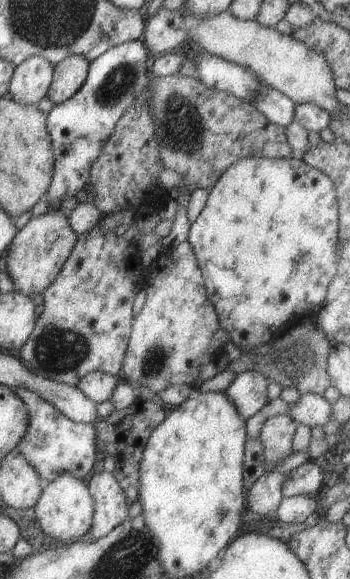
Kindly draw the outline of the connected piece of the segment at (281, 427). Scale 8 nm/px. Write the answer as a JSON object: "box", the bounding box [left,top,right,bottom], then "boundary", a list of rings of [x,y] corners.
{"box":[259,415,297,470],"boundary":[[[276,415],[266,418],[262,422],[259,438],[262,442],[262,452],[264,452],[264,469],[271,470],[271,466],[278,464],[282,458],[292,453],[290,441],[297,427],[288,415]]]}

